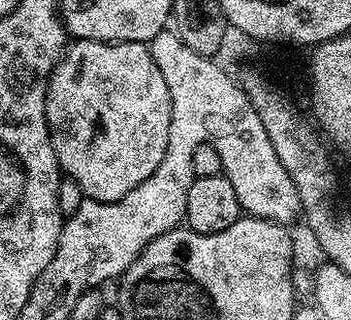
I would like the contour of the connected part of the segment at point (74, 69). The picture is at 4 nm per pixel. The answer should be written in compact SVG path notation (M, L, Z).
M73 40L64 55L58 60L57 67L47 78L45 121L49 127L51 146L55 150L58 169L68 179L79 182L79 186L85 191L88 199L115 202L126 196L131 190L135 190L135 186L139 186L139 182L146 180L155 170L155 166L159 166L159 162L163 162L167 150L167 130L171 126L171 94L167 94L167 82L163 82L163 74L159 70L159 66L155 66L155 58L151 58L148 44L139 42L108 44L98 40Z

